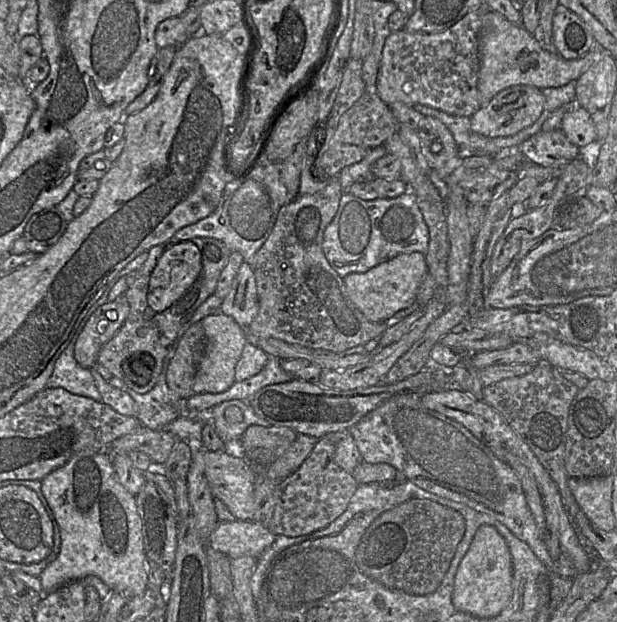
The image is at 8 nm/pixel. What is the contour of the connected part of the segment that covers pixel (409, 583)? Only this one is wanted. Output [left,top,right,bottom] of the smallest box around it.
[356,499,466,595]

